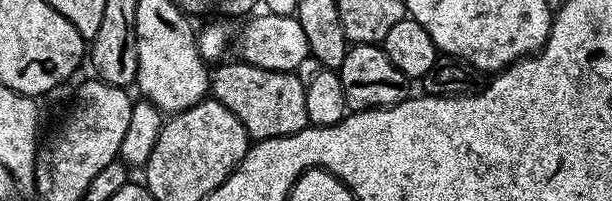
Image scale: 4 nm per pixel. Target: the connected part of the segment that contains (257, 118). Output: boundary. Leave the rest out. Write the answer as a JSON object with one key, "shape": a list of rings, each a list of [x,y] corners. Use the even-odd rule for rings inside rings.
{"shape":[[[238,59],[231,60],[214,66],[209,77],[209,93],[214,100],[229,107],[229,111],[233,111],[237,119],[241,119],[248,138],[264,141],[293,135],[308,128],[305,81],[302,76],[299,78],[295,73],[265,71],[261,67],[246,65]]]}

